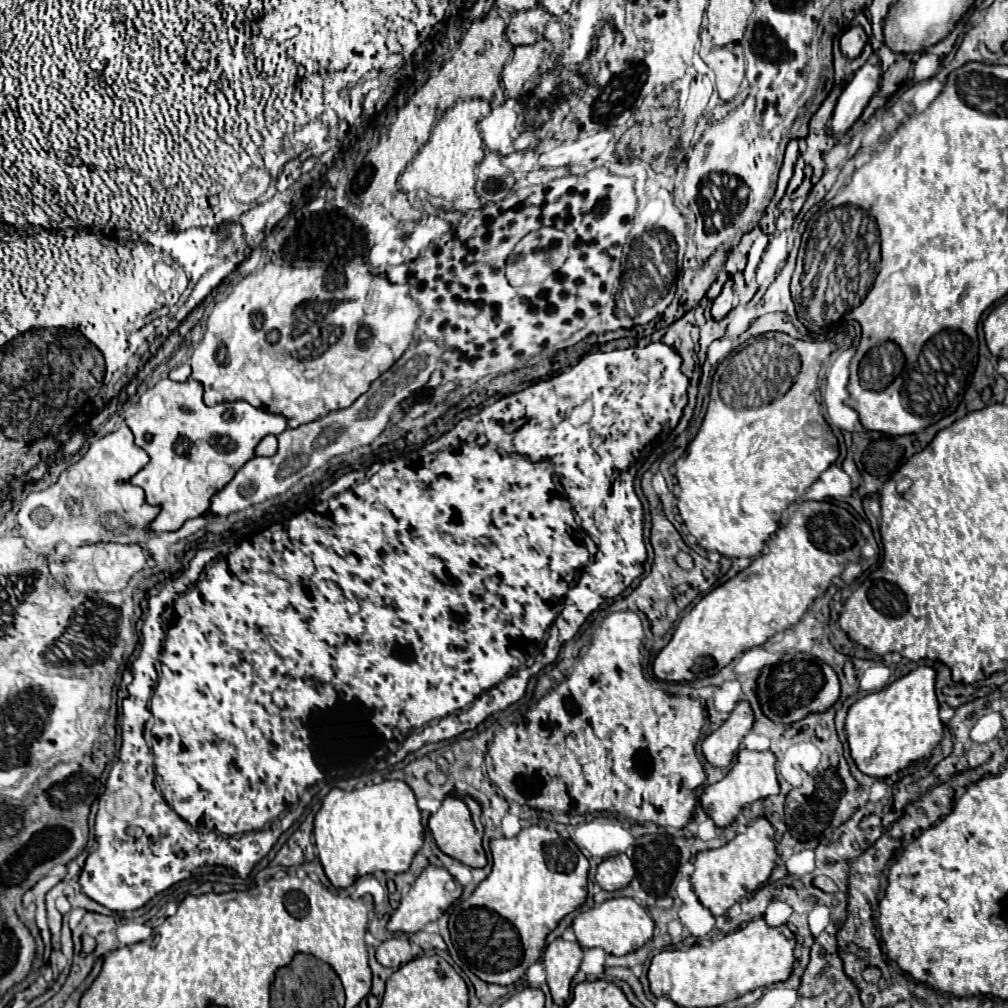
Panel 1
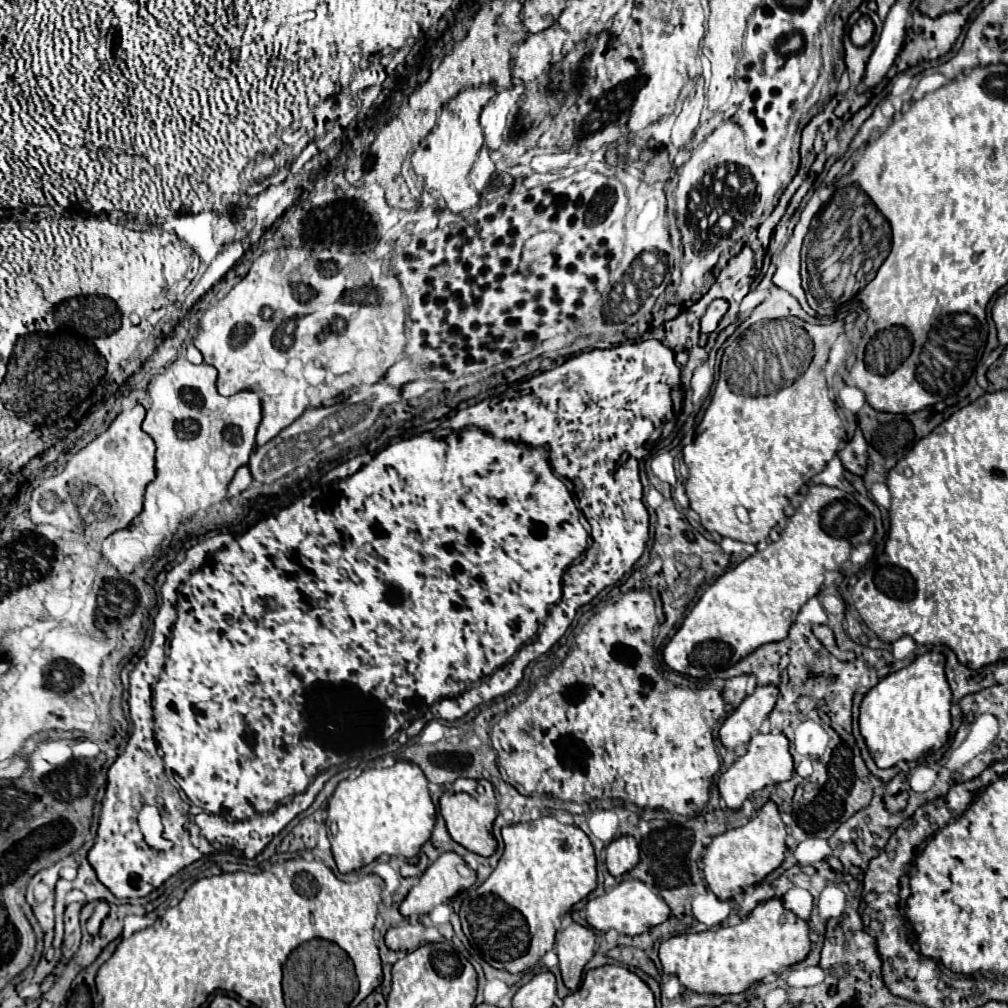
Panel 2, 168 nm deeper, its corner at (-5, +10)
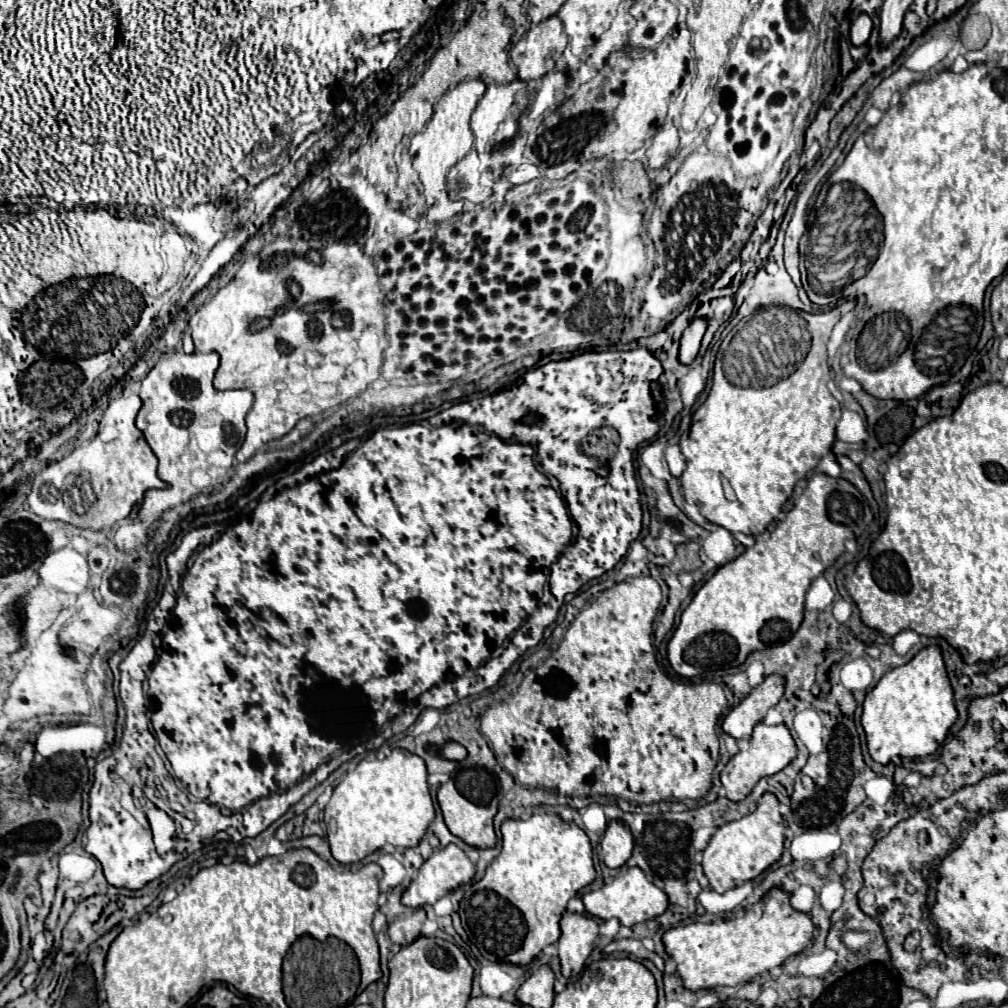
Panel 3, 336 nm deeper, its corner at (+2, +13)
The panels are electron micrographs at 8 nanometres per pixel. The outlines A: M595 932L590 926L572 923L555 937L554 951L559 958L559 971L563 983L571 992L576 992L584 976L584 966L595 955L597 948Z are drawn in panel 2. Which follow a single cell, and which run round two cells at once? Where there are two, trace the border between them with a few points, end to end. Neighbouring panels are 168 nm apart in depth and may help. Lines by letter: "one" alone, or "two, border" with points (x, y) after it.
A: one

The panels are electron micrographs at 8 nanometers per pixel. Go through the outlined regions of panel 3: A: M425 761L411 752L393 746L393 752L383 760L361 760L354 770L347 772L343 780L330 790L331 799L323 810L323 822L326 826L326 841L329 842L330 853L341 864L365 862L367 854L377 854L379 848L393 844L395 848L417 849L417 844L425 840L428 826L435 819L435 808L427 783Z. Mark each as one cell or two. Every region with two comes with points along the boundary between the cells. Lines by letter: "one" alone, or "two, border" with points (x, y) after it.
A: one

